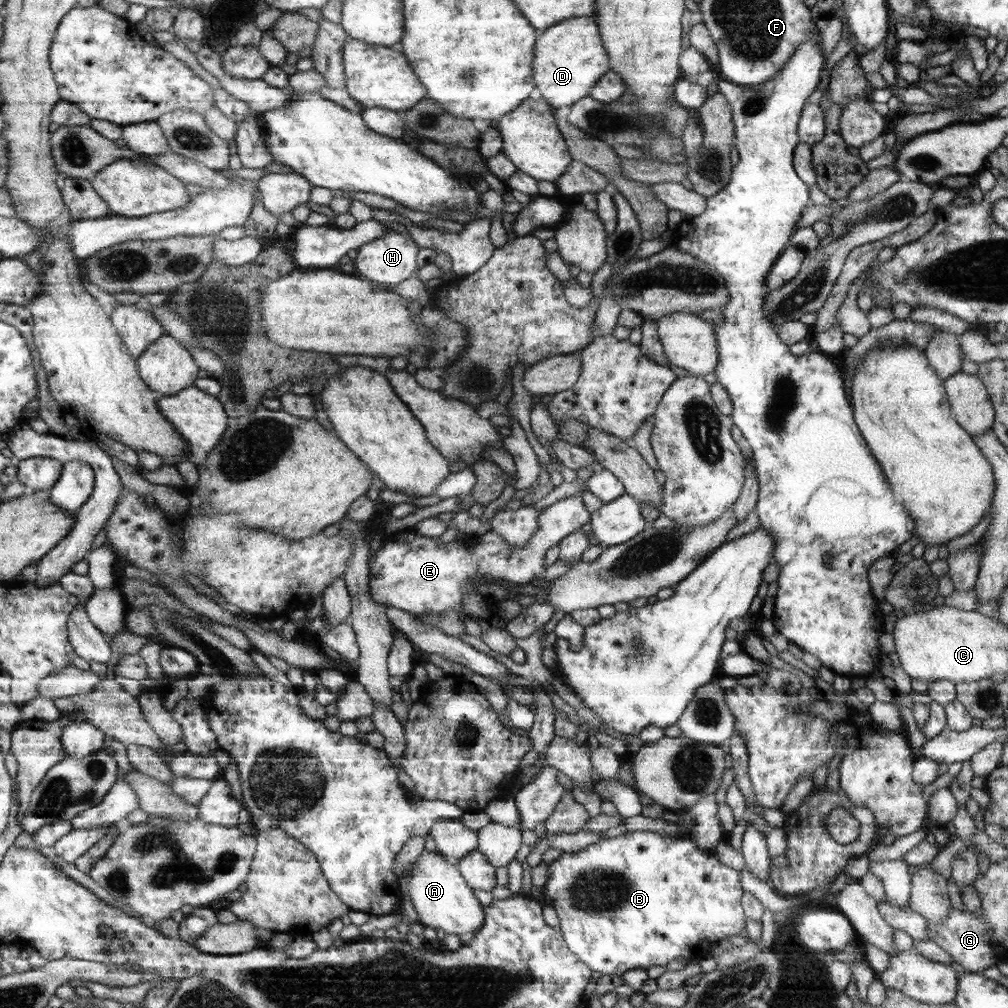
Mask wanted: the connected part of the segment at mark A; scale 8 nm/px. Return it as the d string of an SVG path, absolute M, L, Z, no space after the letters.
M424 850L412 868L412 876L406 880L400 878L400 893L412 901L420 924L436 930L441 929L446 935L458 936L463 945L468 944L483 927L484 912L472 888L468 886L467 880L460 876L458 868L454 864L448 864L448 860L437 850Z

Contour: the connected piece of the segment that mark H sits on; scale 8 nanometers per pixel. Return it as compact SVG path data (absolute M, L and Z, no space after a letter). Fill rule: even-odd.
M392 229L357 249L358 255L352 259L354 273L387 285L396 285L412 276L420 250L412 237Z

